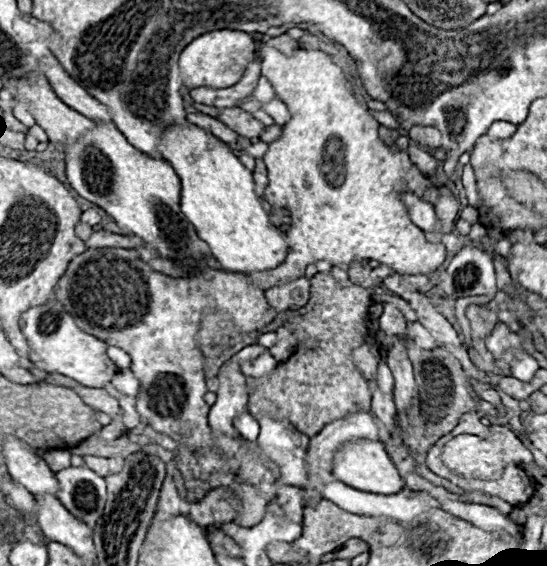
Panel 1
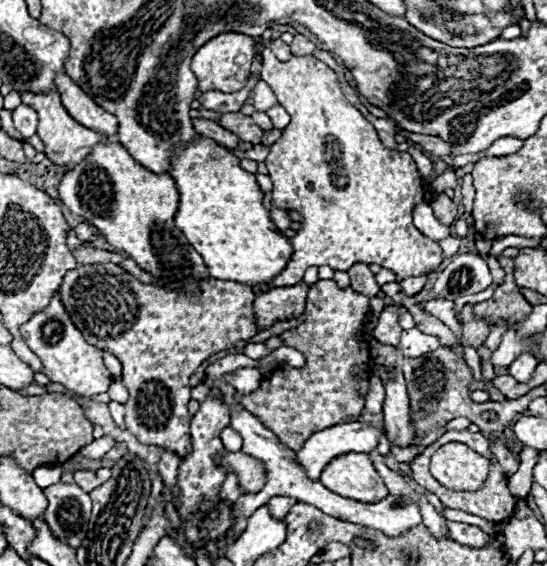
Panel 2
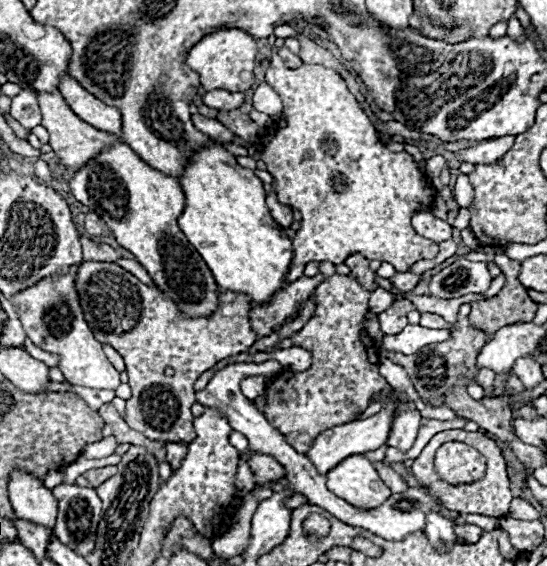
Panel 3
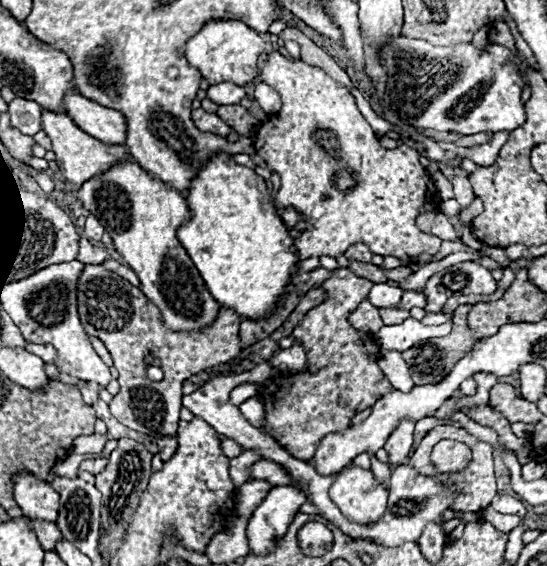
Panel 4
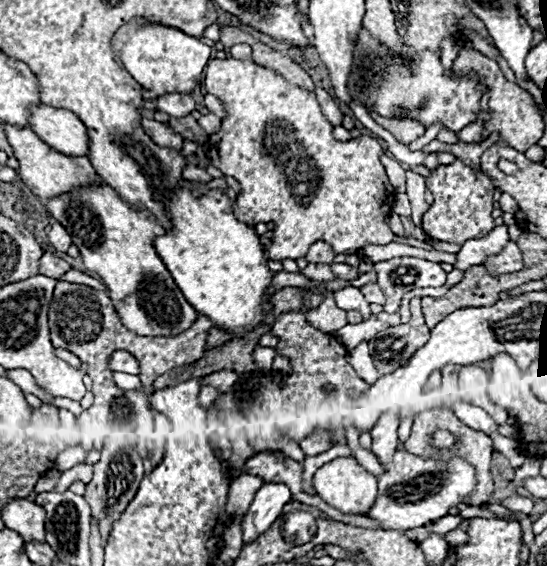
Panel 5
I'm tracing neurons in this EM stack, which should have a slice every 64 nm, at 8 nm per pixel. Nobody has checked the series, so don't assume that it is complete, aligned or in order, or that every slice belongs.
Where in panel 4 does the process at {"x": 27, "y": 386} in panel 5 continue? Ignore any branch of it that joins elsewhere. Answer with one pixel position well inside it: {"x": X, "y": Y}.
{"x": 47, "y": 353}

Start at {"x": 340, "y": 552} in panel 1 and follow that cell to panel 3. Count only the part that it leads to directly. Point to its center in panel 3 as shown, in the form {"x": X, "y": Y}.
{"x": 339, "y": 554}

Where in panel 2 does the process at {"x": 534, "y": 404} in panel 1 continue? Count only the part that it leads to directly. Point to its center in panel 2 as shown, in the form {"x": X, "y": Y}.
{"x": 538, "y": 407}

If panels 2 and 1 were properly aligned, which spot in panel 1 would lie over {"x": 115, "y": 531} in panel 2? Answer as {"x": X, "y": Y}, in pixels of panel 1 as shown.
{"x": 131, "y": 513}

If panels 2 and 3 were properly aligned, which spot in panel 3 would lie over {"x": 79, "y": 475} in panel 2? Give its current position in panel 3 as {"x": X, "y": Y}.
{"x": 87, "y": 475}

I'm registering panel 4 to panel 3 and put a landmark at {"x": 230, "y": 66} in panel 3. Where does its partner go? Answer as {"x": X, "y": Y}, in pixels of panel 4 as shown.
{"x": 232, "y": 61}

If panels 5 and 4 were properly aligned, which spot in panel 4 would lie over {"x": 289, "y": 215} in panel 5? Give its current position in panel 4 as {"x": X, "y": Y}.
{"x": 329, "y": 209}

